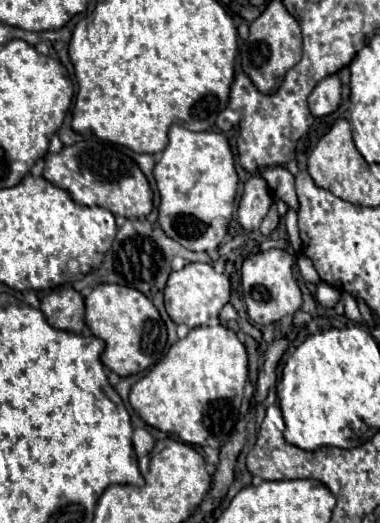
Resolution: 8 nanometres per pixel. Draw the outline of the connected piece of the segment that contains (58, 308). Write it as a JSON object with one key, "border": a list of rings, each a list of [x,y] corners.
{"border":[[[73,286],[55,288],[41,300],[41,312],[53,328],[79,334],[85,326],[85,306],[81,294]]]}

